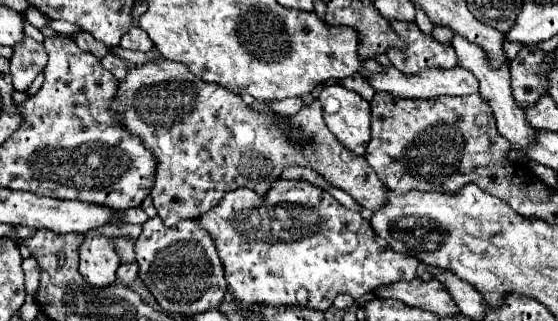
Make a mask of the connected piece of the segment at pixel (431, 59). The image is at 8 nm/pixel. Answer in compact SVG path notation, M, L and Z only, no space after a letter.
M392 21L392 29L406 43L404 51L392 49L388 59L404 75L416 75L430 67L454 69L458 57L450 45L442 45L436 39L420 33L416 25L404 25L404 21Z

